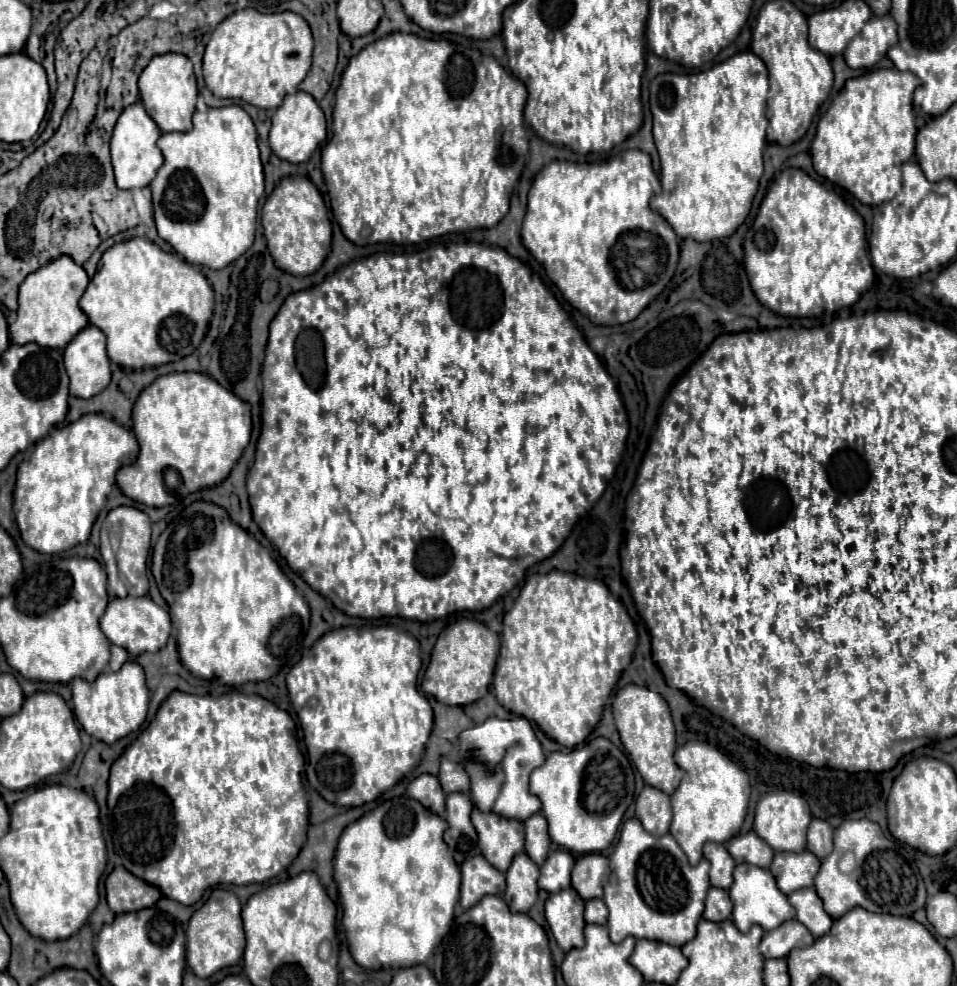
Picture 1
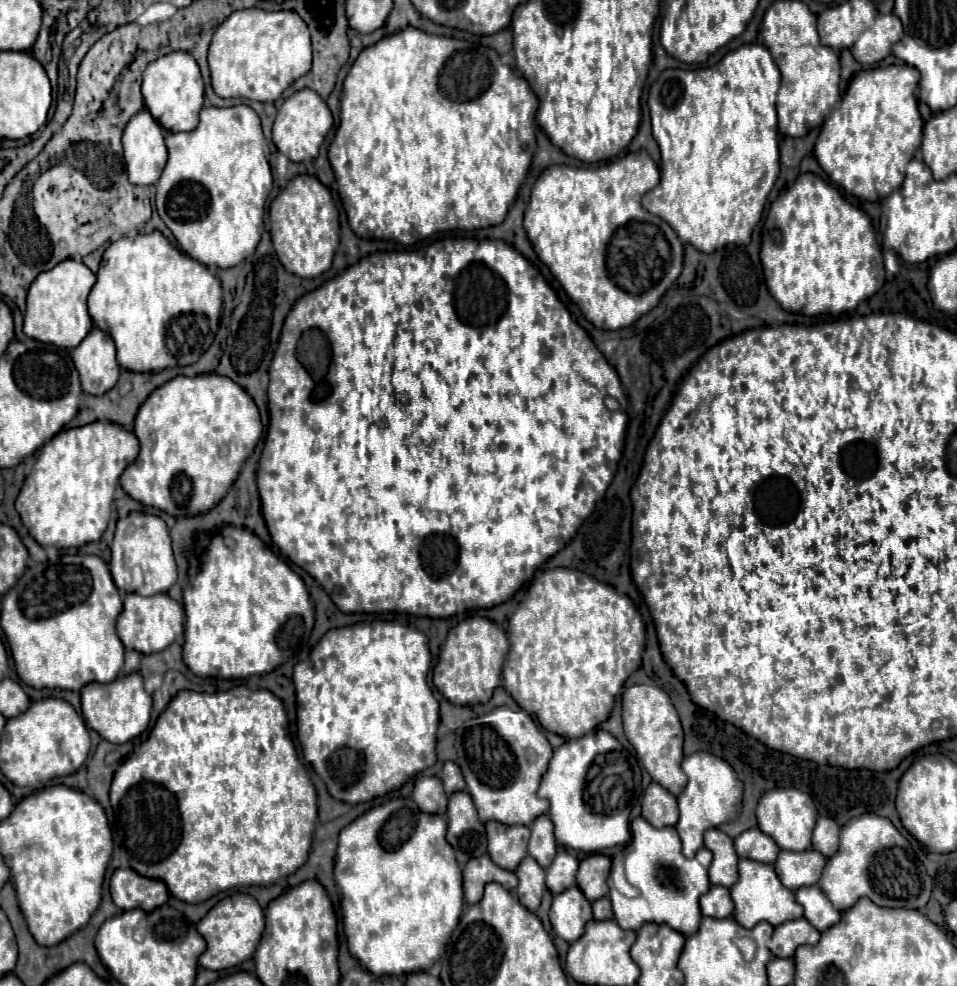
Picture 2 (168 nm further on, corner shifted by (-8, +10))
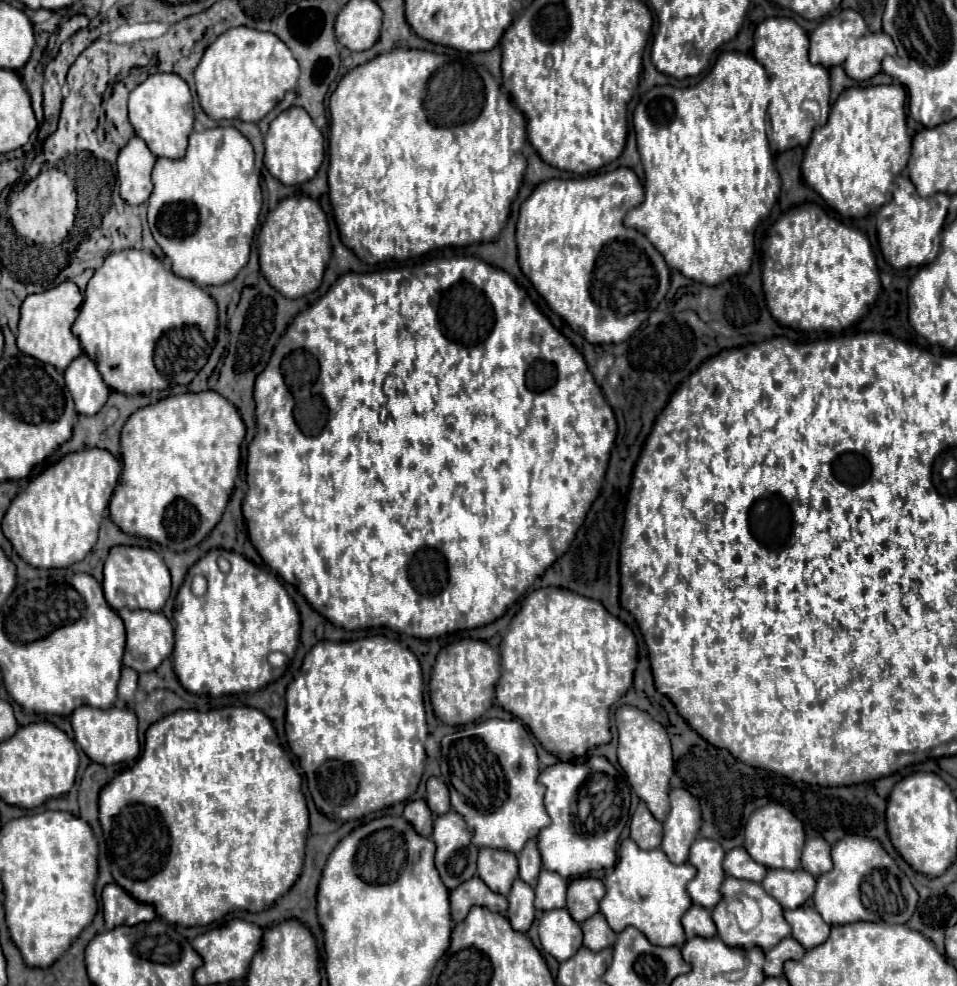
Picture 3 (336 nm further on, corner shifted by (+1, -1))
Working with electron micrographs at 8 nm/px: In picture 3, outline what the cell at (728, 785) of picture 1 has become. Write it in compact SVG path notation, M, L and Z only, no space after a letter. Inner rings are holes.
M677 788L669 792L671 810L667 820L663 822L665 836L661 842L661 850L673 864L685 864L689 856L689 846L697 838L701 826L701 812L697 800L689 796L687 790Z

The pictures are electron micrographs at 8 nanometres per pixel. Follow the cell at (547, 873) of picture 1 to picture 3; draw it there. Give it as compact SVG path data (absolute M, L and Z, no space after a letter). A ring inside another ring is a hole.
M541 870L539 884L535 888L535 908L537 910L555 910L565 906L565 892L567 892L567 880L557 876L555 872Z

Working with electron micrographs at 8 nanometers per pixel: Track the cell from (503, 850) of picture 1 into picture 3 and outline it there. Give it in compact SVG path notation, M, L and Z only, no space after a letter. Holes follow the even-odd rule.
M481 848L477 860L477 876L497 894L507 896L517 878L517 858L505 850Z

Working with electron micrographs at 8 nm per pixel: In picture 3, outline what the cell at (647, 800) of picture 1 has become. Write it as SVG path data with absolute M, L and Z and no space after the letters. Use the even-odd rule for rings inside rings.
M639 804L631 818L631 838L643 850L653 850L661 846L663 824L653 818L653 814L645 808L645 804Z

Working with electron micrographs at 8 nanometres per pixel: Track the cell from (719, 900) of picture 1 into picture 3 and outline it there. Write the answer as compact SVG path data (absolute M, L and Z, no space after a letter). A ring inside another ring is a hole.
M693 904L685 916L683 916L683 928L685 928L685 936L687 940L693 936L701 936L701 938L713 938L717 934L717 928L713 928L713 918L709 916L709 910L705 908L697 908L697 904Z

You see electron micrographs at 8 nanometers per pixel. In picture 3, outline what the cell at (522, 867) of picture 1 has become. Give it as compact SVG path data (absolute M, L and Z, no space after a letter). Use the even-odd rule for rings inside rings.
M515 880L513 888L507 896L509 900L509 910L507 910L507 918L511 922L511 926L517 932L527 932L533 924L535 918L535 908L533 908L533 888L529 888L529 884L525 884L523 880Z

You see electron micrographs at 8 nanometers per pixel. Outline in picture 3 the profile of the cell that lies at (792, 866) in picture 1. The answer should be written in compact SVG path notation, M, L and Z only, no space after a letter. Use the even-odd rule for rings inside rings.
M769 870L761 882L765 892L769 892L785 910L795 910L803 906L815 892L815 878L805 870Z

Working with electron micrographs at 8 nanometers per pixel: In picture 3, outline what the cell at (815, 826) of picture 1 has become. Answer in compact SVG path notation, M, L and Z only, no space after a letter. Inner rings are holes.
M809 838L803 848L801 868L813 876L829 872L829 868L833 868L829 852L831 852L831 846L823 838Z

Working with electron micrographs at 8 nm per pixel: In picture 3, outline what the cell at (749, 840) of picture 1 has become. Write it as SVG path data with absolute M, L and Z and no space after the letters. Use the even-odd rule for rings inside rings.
M735 848L735 850L727 852L725 860L723 860L723 870L727 876L751 880L751 882L761 882L765 878L765 872L767 872L767 868L763 864L757 864L745 852L745 848Z

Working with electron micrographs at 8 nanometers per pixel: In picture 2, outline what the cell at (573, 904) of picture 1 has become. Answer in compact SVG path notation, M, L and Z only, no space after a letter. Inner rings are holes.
M576 885L554 897L550 907L550 923L564 941L574 943L578 937L582 937L584 925L590 919L592 905Z

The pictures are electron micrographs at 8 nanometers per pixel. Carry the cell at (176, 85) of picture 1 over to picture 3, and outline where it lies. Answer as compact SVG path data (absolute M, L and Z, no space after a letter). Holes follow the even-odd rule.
M151 74L129 94L129 122L135 134L157 158L181 158L187 150L187 138L193 130L193 98L187 82L177 74Z

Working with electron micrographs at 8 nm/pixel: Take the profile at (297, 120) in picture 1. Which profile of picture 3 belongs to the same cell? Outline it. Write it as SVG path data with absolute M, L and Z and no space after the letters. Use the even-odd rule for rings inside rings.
M289 108L281 112L269 126L265 136L265 166L285 186L305 184L315 178L325 158L325 138L303 108Z

